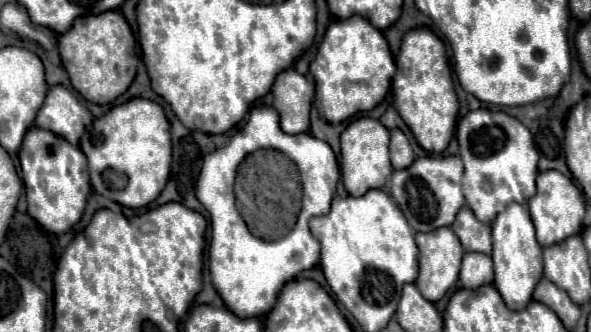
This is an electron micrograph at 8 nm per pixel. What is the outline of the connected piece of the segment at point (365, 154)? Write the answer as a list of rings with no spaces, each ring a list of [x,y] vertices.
[[[357,118],[341,134],[341,174],[345,190],[351,196],[363,196],[367,190],[383,188],[393,168],[389,162],[389,130],[373,118]]]

